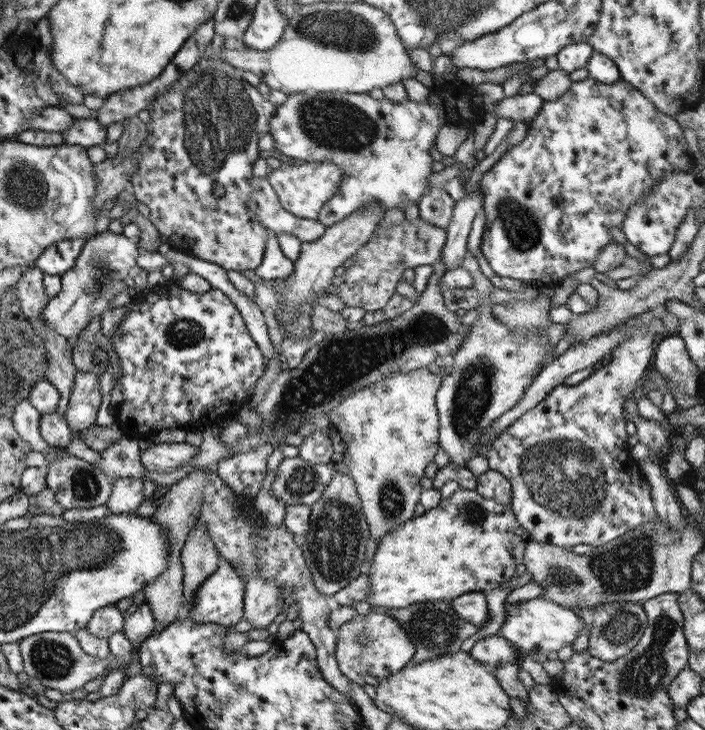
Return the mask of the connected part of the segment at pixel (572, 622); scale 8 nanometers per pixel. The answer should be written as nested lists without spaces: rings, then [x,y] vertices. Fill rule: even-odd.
[[[540,596],[523,602],[507,604],[505,612],[506,617],[501,623],[498,634],[512,646],[516,646],[516,650],[520,648],[525,652],[538,652],[543,655],[557,652],[559,648],[572,644],[585,625],[585,620],[579,618],[572,609],[559,606]]]

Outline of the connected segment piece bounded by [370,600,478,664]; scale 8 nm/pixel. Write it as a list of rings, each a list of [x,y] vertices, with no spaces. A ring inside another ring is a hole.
[[[429,600],[429,602],[423,602],[423,604],[416,602],[400,611],[383,607],[370,607],[370,610],[375,612],[384,611],[389,616],[400,617],[398,620],[399,626],[402,626],[409,642],[419,651],[413,653],[410,660],[411,664],[417,664],[430,658],[439,658],[440,656],[450,655],[459,651],[461,643],[478,630],[477,626],[463,620],[445,602],[437,602],[437,600]]]

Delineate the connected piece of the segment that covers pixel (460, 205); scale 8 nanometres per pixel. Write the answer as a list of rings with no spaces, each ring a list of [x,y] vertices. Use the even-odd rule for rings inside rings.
[[[463,188],[464,196],[455,201],[449,224],[446,226],[446,241],[440,250],[440,261],[446,270],[456,270],[466,253],[465,243],[469,234],[471,220],[477,212],[481,212],[482,198],[480,190],[468,193]]]

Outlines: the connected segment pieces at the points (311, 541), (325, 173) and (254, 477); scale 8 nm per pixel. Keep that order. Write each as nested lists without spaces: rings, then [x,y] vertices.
[[[339,471],[332,472],[329,484],[310,508],[308,529],[301,552],[315,588],[322,595],[328,596],[341,590],[364,571],[362,562],[365,542],[369,537],[368,526],[353,479]]]
[[[293,161],[293,165],[283,162],[277,169],[273,169],[268,174],[268,183],[275,191],[283,210],[299,218],[316,219],[322,205],[337,192],[341,169],[332,162]]]
[[[267,442],[221,459],[215,467],[217,476],[234,492],[253,497],[267,473],[265,460],[272,448],[273,444]]]

